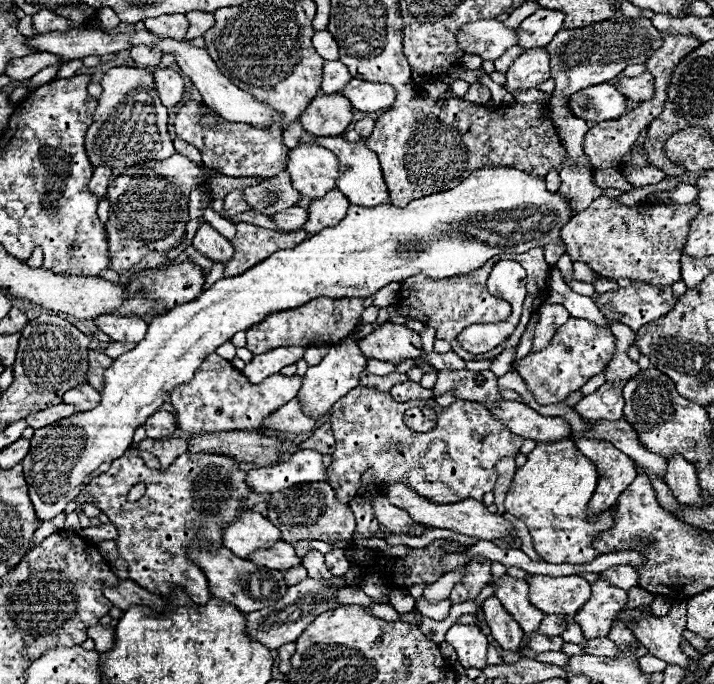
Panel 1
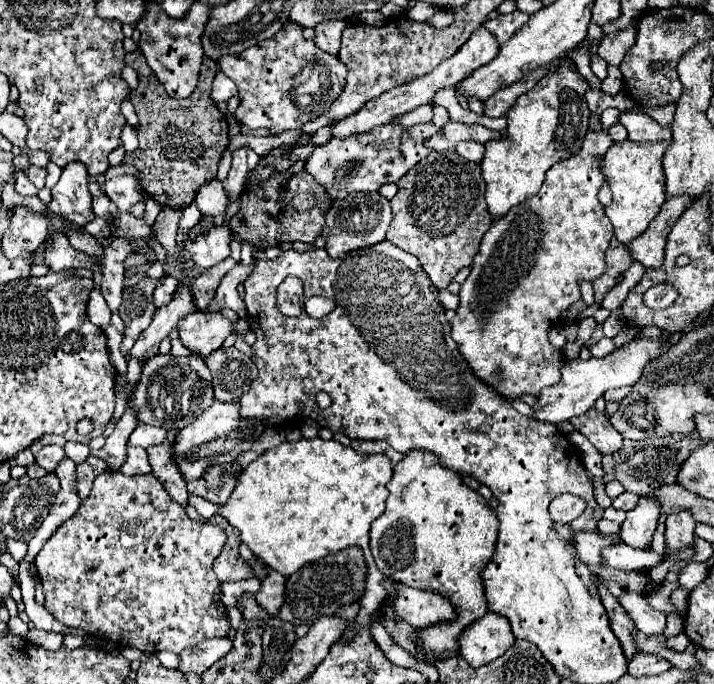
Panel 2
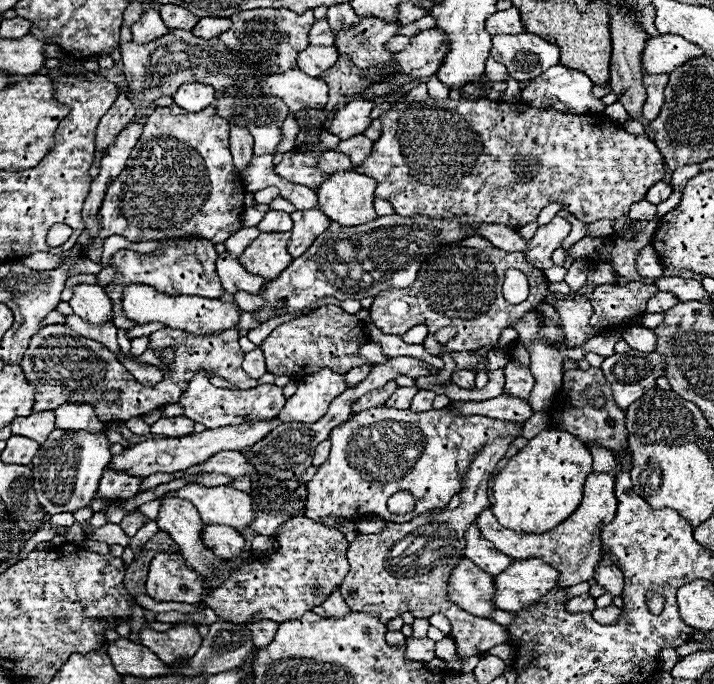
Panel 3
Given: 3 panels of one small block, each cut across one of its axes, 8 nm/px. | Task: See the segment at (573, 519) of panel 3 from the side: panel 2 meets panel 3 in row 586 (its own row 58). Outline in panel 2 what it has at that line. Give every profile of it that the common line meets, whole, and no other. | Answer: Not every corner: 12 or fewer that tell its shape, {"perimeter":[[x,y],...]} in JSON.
{"perimeter":[[564,56],[480,162],[494,220],[582,148],[586,78]]}

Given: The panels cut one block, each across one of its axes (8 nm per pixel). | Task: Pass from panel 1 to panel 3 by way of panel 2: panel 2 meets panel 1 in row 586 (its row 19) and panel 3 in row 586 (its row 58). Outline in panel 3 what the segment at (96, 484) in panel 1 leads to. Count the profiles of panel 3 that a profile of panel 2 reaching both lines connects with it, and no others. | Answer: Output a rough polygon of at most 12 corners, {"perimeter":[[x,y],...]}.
{"perimeter":[[158,554],[146,594],[202,602],[202,576],[180,554]]}

